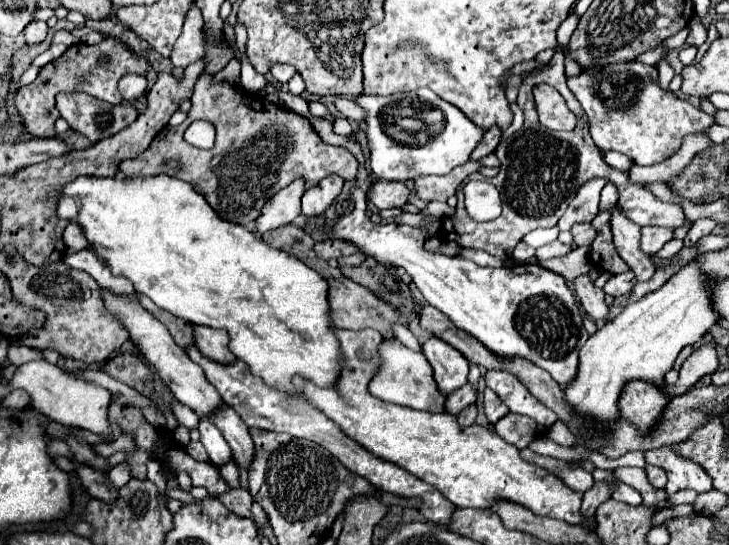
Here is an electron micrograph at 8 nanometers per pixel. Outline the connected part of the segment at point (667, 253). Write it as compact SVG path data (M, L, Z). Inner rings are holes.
M671 239L671 241L661 249L661 251L657 251L657 253L655 253L655 257L669 259L669 257L673 257L681 247L683 247L683 241L679 241L679 239Z

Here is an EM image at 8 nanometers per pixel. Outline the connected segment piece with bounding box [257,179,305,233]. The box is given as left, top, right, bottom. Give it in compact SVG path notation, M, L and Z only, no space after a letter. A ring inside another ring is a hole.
M295 179L291 185L287 185L279 193L275 193L275 197L271 197L265 203L261 217L257 219L259 233L265 233L265 231L275 229L279 225L287 225L297 215L301 215L303 193L305 193L305 181L303 179Z

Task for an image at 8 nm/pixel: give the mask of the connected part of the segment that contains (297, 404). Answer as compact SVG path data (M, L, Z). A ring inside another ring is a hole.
M197 347L187 349L187 355L203 367L207 381L219 391L223 401L243 417L247 427L259 427L265 431L281 431L281 433L289 433L289 435L299 437L299 439L309 439L313 443L325 447L327 451L331 451L331 455L335 455L347 469L351 469L351 473L365 477L373 487L377 487L377 491L393 493L393 495L403 497L403 499L413 499L413 497L421 499L419 511L427 521L433 521L433 523L443 525L443 527L451 523L451 515L457 507L451 505L451 501L447 501L435 487L431 487L423 479L417 479L415 475L407 473L405 469L401 469L401 467L397 467L381 457L375 457L365 447L357 445L357 441L349 439L341 431L341 427L337 427L333 421L329 421L329 417L323 415L319 409L311 407L303 397L285 397L277 389L265 385L261 377L255 377L243 361L235 361L233 365L219 365L219 363L213 363L207 357L203 357L197 351Z

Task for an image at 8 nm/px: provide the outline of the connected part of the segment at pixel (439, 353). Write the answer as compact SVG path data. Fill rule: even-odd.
M429 337L423 347L425 357L435 371L435 381L445 395L467 383L469 361L455 347L447 345L439 337Z

